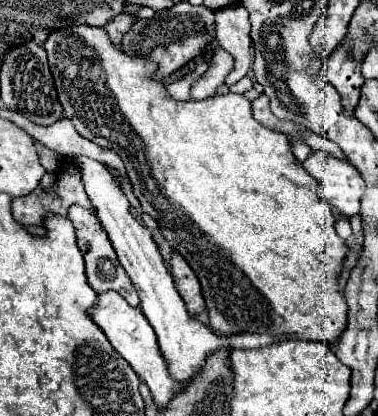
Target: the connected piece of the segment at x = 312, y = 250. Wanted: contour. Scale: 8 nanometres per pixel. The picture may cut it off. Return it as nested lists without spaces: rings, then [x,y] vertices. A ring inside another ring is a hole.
[[[69,27],[61,31],[53,31],[45,41],[45,51],[49,55],[49,67],[55,79],[55,89],[59,103],[63,107],[63,115],[73,123],[77,133],[105,149],[113,149],[125,163],[127,177],[133,183],[133,193],[143,205],[143,211],[151,215],[157,223],[169,245],[183,255],[183,259],[191,265],[197,273],[201,291],[205,297],[209,325],[223,335],[237,335],[237,333],[269,333],[273,337],[297,337],[297,339],[313,339],[323,341],[327,345],[335,345],[341,333],[347,327],[347,303],[345,297],[339,293],[339,277],[341,267],[345,265],[345,257],[349,253],[349,245],[335,233],[335,219],[331,215],[329,203],[325,203],[317,191],[317,181],[303,169],[303,165],[291,153],[291,145],[285,133],[271,131],[261,127],[251,115],[251,103],[245,95],[215,95],[205,101],[173,101],[165,85],[155,81],[151,75],[155,73],[155,63],[143,61],[141,57],[129,57],[121,51],[121,47],[109,43],[103,27]]]

